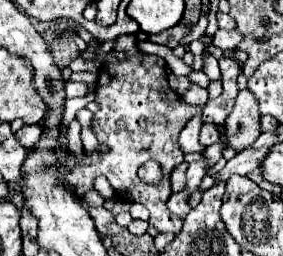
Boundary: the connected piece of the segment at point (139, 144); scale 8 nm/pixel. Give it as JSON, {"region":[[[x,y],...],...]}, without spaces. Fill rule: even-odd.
{"region":[[[131,34],[119,36],[115,50],[125,50],[129,60],[111,64],[103,68],[97,80],[97,104],[101,110],[93,118],[93,132],[99,140],[99,150],[93,156],[85,156],[83,164],[77,164],[69,154],[69,184],[75,186],[75,192],[83,196],[93,188],[95,176],[105,176],[115,194],[127,202],[141,202],[153,216],[153,224],[159,232],[177,234],[181,230],[181,220],[167,210],[167,198],[171,196],[171,170],[183,162],[183,152],[179,150],[177,136],[187,124],[187,120],[201,112],[203,106],[185,104],[179,94],[167,86],[165,60],[159,56],[149,56],[137,50],[137,40]],[[155,160],[161,164],[163,178],[157,184],[145,184],[137,176],[137,170],[143,162]]]}

